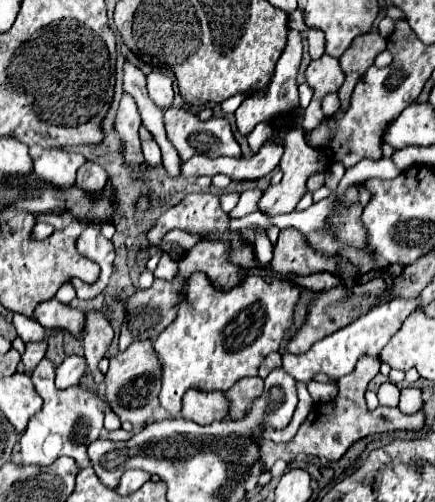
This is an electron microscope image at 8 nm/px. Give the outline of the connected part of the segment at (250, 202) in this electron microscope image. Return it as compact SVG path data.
M247 189L241 193L241 199L237 203L237 207L229 213L229 217L245 217L253 211L257 211L257 203L261 199L261 191L255 191L255 189Z

